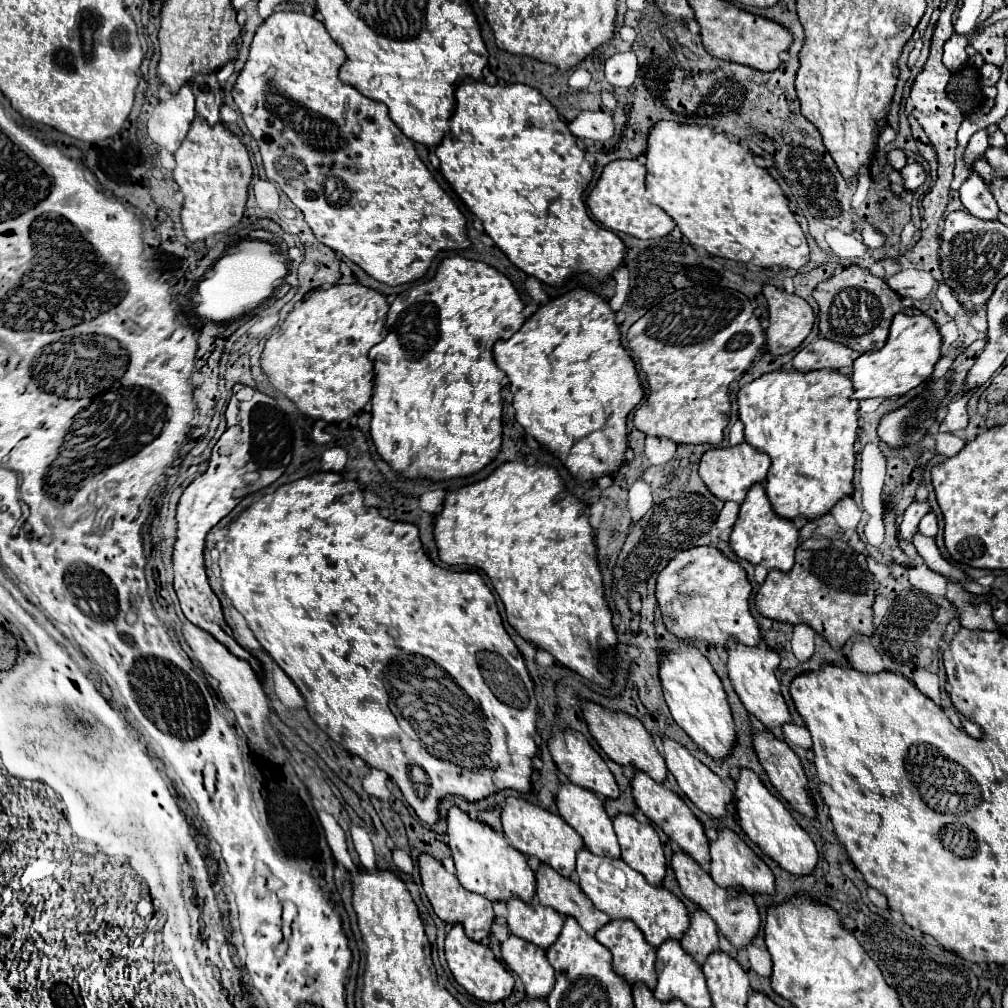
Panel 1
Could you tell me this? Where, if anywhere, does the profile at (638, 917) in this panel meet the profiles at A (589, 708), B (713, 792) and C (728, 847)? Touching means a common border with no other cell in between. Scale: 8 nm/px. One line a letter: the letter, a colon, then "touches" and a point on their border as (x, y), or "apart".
A: apart
B: apart
C: apart

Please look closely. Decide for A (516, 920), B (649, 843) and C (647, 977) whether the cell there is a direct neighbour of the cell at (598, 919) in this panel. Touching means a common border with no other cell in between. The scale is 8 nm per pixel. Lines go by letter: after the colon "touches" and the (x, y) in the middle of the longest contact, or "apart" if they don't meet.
A: touches (549, 906)
B: apart
C: touches (601, 927)

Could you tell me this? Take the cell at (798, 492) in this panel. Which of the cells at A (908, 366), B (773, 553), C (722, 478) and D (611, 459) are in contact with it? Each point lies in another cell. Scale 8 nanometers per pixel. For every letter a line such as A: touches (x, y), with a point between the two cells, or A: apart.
A: touches (852, 388)
B: touches (772, 506)
C: touches (763, 452)
D: apart

